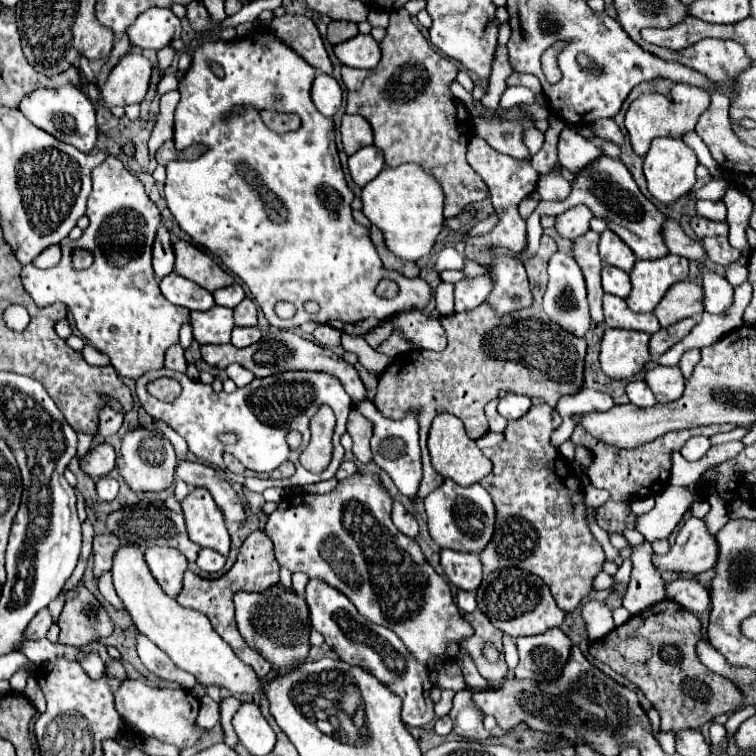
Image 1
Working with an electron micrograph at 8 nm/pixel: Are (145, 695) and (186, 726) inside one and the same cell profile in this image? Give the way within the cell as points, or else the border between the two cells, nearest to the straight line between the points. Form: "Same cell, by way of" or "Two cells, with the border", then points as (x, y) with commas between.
Same cell, by way of (162, 712)

